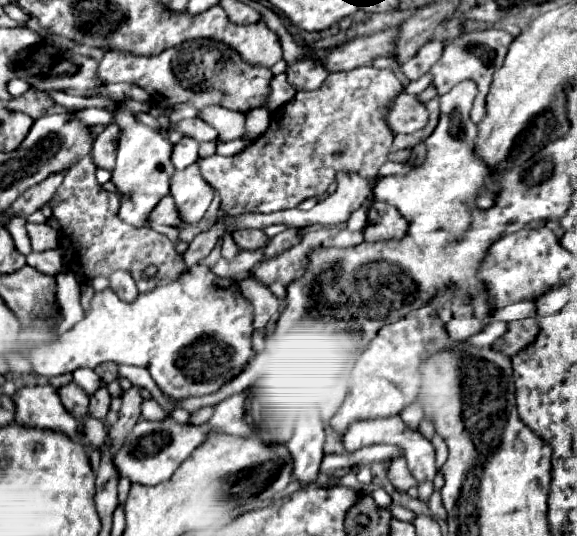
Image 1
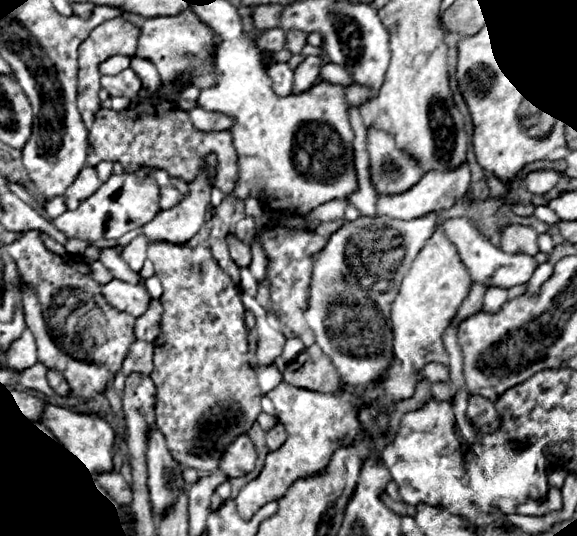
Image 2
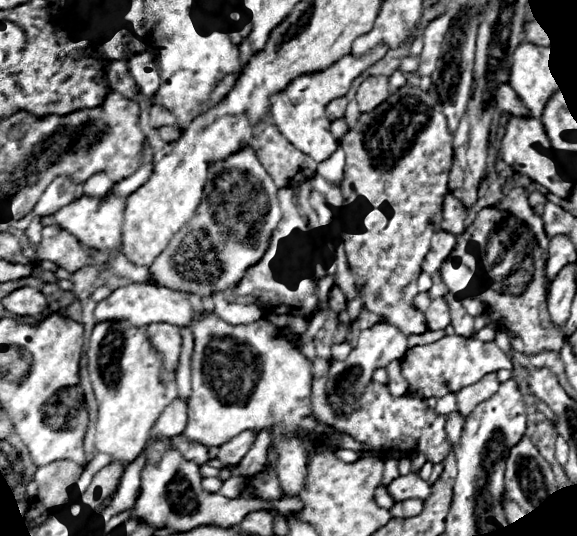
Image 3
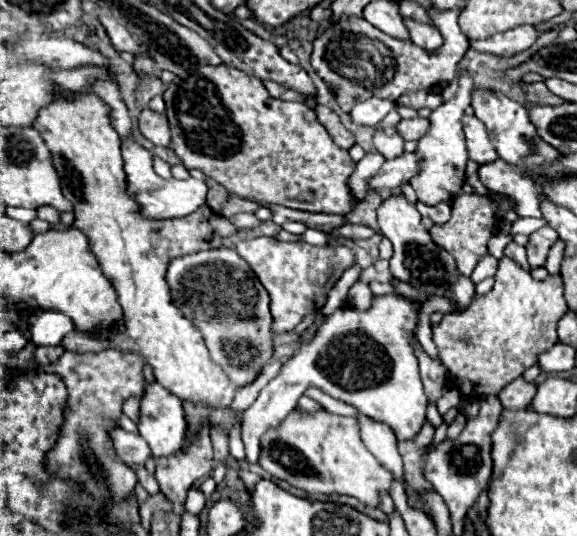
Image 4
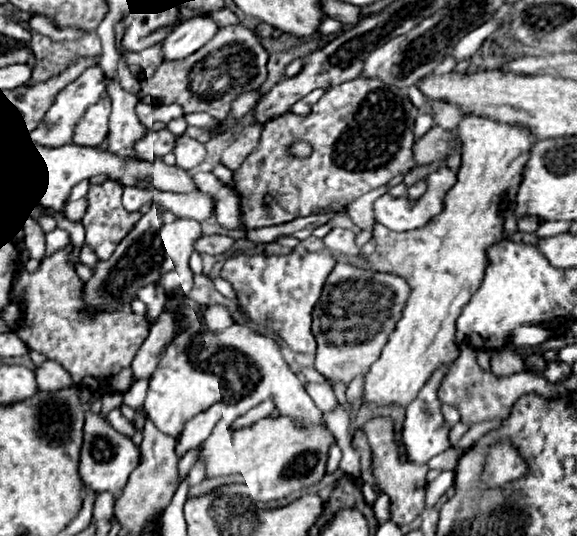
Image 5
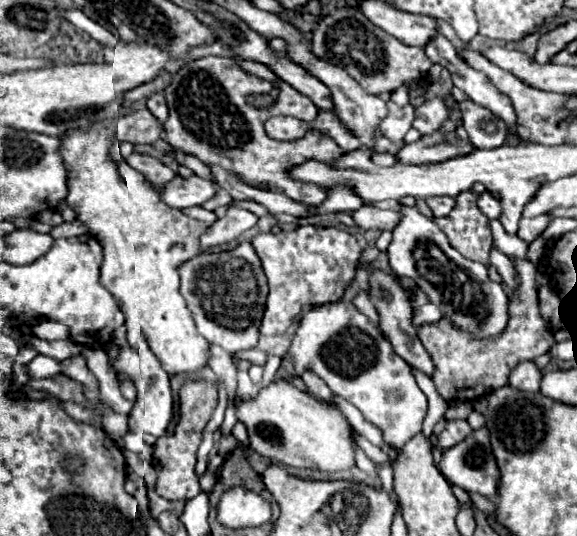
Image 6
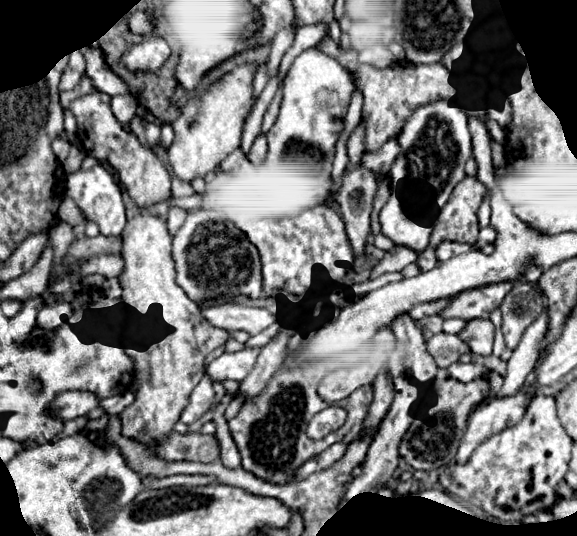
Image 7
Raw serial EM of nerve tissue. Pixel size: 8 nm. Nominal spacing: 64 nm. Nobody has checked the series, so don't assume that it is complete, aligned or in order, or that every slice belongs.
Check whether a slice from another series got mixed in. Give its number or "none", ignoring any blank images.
none

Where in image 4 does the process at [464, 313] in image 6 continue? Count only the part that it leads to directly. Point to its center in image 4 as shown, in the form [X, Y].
[417, 260]

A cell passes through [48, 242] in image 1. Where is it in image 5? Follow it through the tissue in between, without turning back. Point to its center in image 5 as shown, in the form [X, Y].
[33, 236]

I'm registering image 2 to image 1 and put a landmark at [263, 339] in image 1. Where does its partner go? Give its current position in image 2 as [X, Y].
[332, 207]

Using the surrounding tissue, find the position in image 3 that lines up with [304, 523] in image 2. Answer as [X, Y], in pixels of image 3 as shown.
[329, 15]

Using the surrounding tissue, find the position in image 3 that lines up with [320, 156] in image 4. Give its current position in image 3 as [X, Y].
[404, 254]

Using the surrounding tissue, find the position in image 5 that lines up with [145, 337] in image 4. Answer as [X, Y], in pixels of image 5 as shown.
[435, 351]

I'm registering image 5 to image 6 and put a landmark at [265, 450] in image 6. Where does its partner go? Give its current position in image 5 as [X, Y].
[315, 474]

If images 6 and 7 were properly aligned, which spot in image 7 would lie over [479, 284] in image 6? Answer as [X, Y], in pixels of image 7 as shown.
[450, 165]

